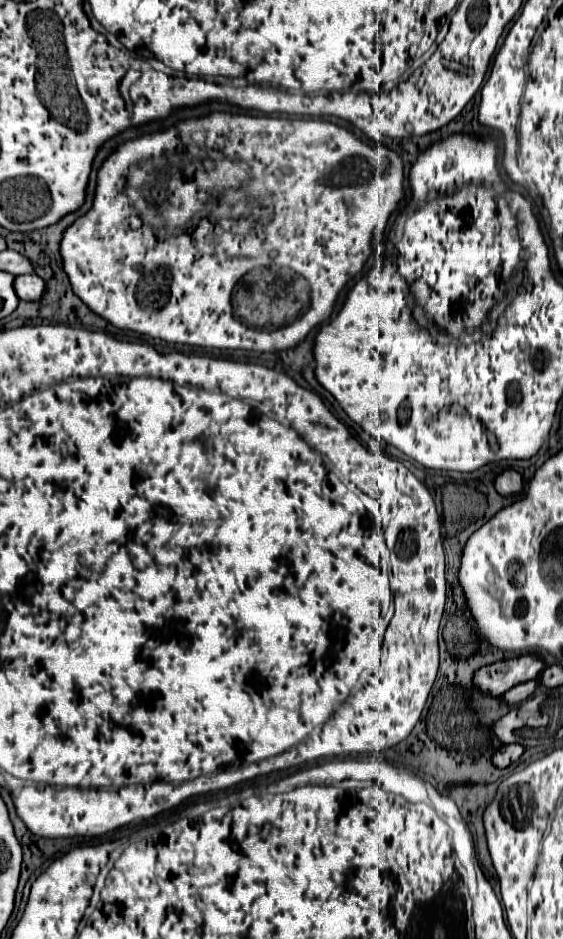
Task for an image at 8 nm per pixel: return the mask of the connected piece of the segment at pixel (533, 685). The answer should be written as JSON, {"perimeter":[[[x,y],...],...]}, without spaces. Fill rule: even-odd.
{"perimeter":[[[538,679],[520,683],[520,685],[516,685],[514,689],[506,691],[506,693],[502,695],[502,699],[506,699],[506,703],[518,703],[518,701],[524,701],[524,699],[528,699],[528,697],[538,689],[538,685],[540,685]]]}

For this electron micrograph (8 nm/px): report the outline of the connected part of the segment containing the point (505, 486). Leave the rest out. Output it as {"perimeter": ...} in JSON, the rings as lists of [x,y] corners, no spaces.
{"perimeter":[[[504,471],[502,475],[496,477],[494,481],[496,485],[496,491],[502,495],[502,497],[512,497],[512,495],[518,495],[522,493],[524,489],[524,481],[522,481],[522,475],[518,471]]]}

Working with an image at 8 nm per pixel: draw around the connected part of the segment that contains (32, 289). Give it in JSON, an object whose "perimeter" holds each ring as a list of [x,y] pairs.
{"perimeter":[[[20,275],[14,281],[14,289],[22,301],[38,301],[42,299],[42,291],[46,291],[46,285],[38,275]]]}

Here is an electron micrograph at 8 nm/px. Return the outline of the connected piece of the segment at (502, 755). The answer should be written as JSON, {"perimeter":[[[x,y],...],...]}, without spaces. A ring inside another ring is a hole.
{"perimeter":[[[514,743],[514,745],[504,745],[502,749],[498,749],[492,759],[494,759],[494,765],[496,765],[496,767],[504,769],[504,767],[508,767],[510,763],[518,761],[518,759],[522,757],[522,753],[524,753],[524,747],[520,747],[518,743]]]}

